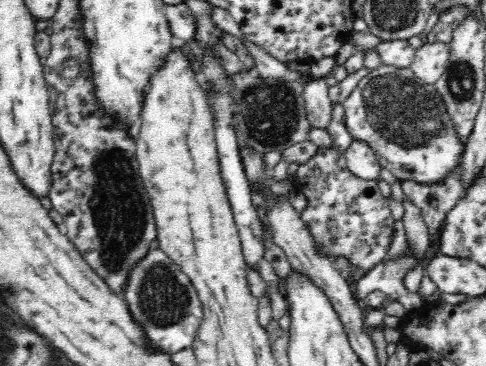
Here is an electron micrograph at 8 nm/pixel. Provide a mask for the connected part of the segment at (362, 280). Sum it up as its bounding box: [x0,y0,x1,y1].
[351,253,425,313]

